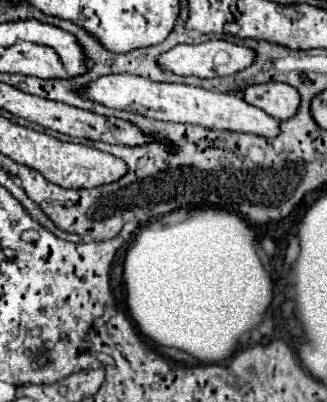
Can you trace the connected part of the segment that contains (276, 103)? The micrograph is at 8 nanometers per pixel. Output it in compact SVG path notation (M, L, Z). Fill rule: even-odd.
M282 82L246 86L242 98L248 100L248 104L256 104L256 108L268 112L270 116L276 116L276 120L292 118L300 104L296 88Z

